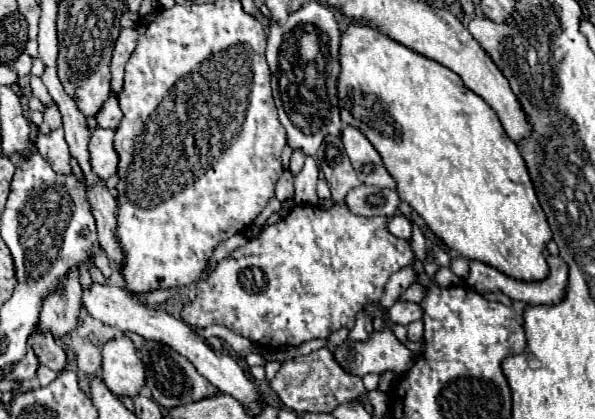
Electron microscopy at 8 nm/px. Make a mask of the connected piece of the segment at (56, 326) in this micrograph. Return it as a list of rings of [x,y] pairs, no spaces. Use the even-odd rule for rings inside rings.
[[[68,275],[64,289],[56,291],[44,301],[36,333],[52,333],[54,339],[66,337],[78,325],[78,313],[82,307],[82,287],[76,275]]]

